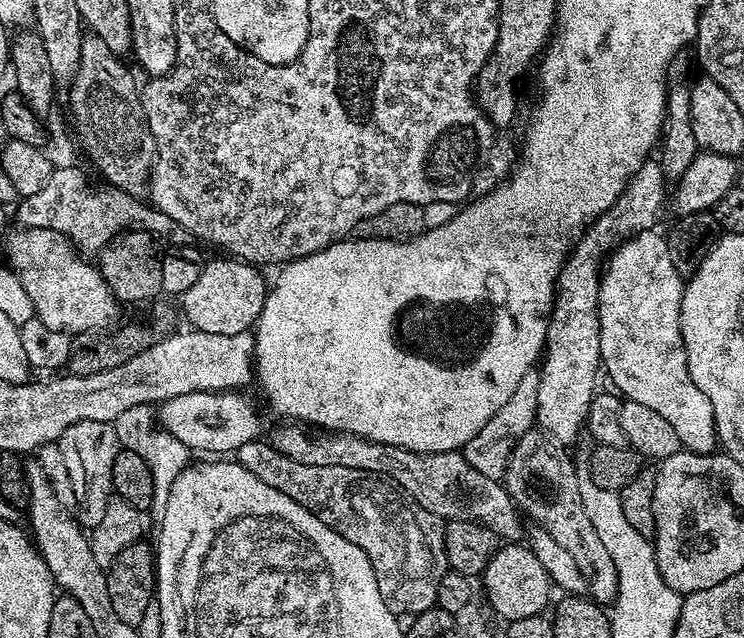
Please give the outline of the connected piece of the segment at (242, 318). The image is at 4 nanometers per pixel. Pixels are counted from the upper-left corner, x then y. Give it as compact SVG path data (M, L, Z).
M223 258L209 259L202 274L194 281L194 286L186 290L182 297L184 316L191 327L206 334L238 334L247 332L262 314L262 306L268 297L269 285L264 284L264 276L259 267L245 260Z

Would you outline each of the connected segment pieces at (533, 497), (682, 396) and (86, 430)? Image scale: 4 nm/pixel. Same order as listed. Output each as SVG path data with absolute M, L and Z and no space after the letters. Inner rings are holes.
M527 432L510 454L502 483L517 509L527 519L529 516L533 525L544 528L574 558L588 583L591 599L601 606L608 606L617 599L618 574L606 546L602 546L602 538L594 534L586 506L582 506L581 473L576 472L576 464L568 457L568 452L565 445L557 444L547 432Z
M653 230L650 232L640 232L636 236L631 236L629 240L625 240L619 248L615 249L607 257L606 267L603 269L600 277L600 358L602 368L603 371L608 371L608 376L612 379L613 384L611 384L611 387L617 393L623 394L627 399L634 402L642 402L642 406L650 406L650 410L655 410L656 413L662 414L662 418L666 418L666 422L670 422L670 426L674 426L674 434L678 434L681 445L687 451L712 454L718 448L716 427L714 426L714 406L710 406L710 398L706 398L706 394L702 394L702 390L698 390L698 386L694 386L694 382L690 378L690 370L686 362L686 350L682 342L680 307L682 306L685 281L674 266L674 262L670 262L670 250L668 249L667 239L661 233L659 236L658 233L659 231Z
M106 421L75 422L61 434L58 441L62 450L62 459L66 462L66 471L70 473L70 486L74 486L74 516L85 529L91 530L102 522L106 515L106 506L112 499L112 471L114 458L122 445L116 433L115 423Z

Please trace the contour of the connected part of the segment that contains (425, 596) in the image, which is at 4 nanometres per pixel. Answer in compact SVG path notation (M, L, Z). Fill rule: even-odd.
M257 438L246 442L234 454L235 459L254 478L262 478L266 486L274 486L274 490L282 490L286 498L294 498L306 510L310 510L326 526L330 526L342 538L354 542L370 558L370 566L374 566L374 574L378 578L378 590L382 590L382 598L386 606L397 616L410 614L416 616L436 603L438 582L442 582L445 572L449 571L444 545L445 521L430 510L418 506L389 477L378 472L367 472L350 466L310 466L302 462L294 462L294 458L283 456L271 443Z

